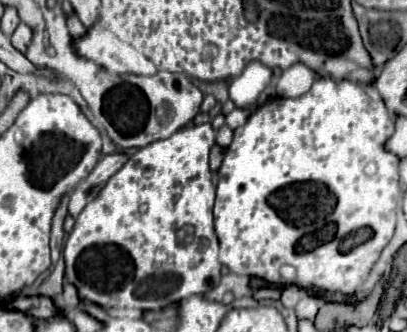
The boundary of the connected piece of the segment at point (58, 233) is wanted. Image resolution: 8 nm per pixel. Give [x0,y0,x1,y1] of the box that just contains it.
[50,195,69,263]

